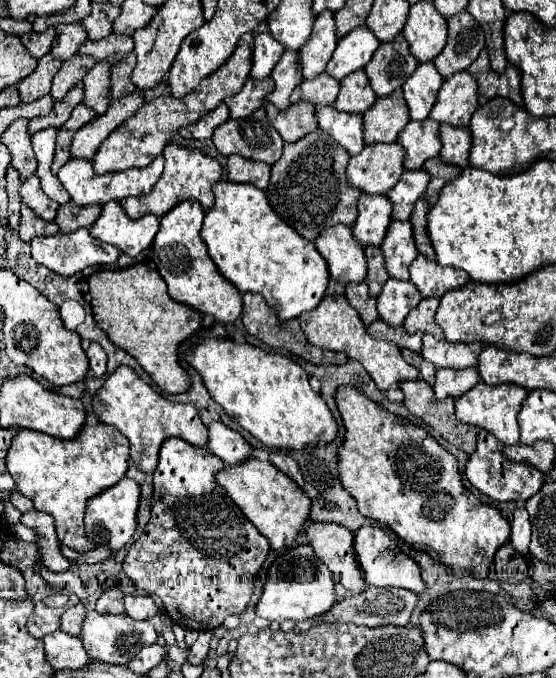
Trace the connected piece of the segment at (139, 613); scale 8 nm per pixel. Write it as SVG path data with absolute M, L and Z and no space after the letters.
M138 594L126 596L126 598L124 598L124 604L126 604L126 614L128 614L130 618L134 618L134 620L146 620L146 618L150 618L150 616L160 614L158 606L156 606L154 600L148 598L148 596L138 596Z

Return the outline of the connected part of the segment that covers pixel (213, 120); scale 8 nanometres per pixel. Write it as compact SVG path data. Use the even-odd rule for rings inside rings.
M222 102L216 110L208 112L206 116L202 116L196 124L181 128L178 132L185 139L206 140L212 138L212 132L216 126L220 126L222 122L226 122L230 118L228 106Z

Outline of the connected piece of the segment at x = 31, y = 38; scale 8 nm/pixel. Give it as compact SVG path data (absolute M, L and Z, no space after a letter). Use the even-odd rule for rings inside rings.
M48 28L46 32L38 34L38 32L28 32L22 36L22 44L26 46L26 50L34 56L34 58L40 58L44 54L50 52L50 46L52 46L52 40L56 36L56 28Z

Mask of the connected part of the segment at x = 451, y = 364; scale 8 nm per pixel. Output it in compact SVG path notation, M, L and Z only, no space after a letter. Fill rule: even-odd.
M424 334L420 354L424 360L432 362L436 368L470 368L478 364L478 354L482 352L480 342L448 342L436 340L432 334Z

